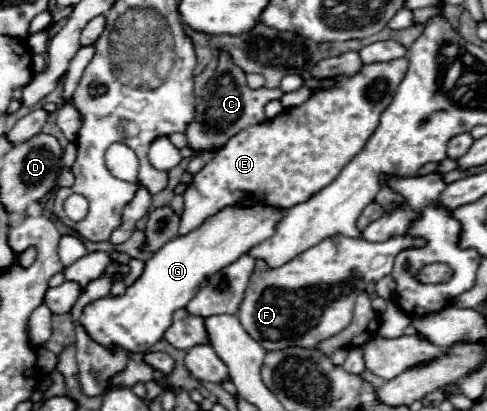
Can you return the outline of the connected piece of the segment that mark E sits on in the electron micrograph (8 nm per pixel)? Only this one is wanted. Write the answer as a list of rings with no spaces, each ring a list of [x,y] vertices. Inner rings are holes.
[[[407,59],[365,65],[353,77],[335,77],[337,83],[333,89],[313,91],[313,95],[303,105],[289,107],[275,119],[269,119],[261,125],[253,125],[251,129],[243,129],[235,137],[231,137],[227,145],[213,157],[213,161],[209,161],[209,165],[205,165],[193,177],[193,183],[183,193],[185,207],[181,213],[179,235],[191,233],[207,217],[211,217],[211,213],[217,213],[227,205],[233,205],[245,195],[263,197],[271,205],[289,209],[299,201],[307,201],[311,193],[317,193],[319,189],[327,187],[339,175],[343,165],[347,165],[363,149],[363,145],[375,131],[375,125],[379,125],[381,111],[391,103],[391,97],[395,95],[399,81],[405,77],[405,71],[407,71]],[[317,135],[325,135],[319,145],[317,145]]]

